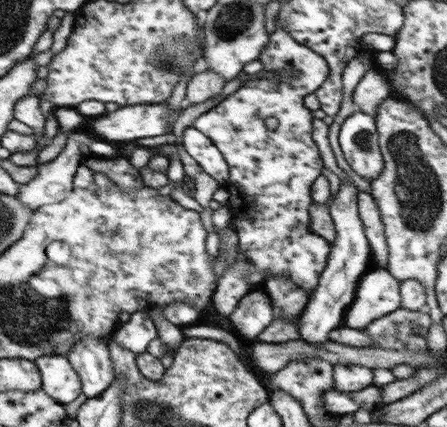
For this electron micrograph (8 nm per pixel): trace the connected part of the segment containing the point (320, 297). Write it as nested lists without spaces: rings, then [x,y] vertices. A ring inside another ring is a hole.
[[[352,179],[350,182],[340,183],[339,191],[329,208],[337,237],[332,243],[332,250],[327,265],[320,275],[317,288],[311,293],[299,320],[301,340],[311,345],[325,344],[329,339],[329,333],[333,329],[340,328],[345,322],[346,310],[353,302],[358,281],[372,266],[370,243],[358,212],[358,190]]]

